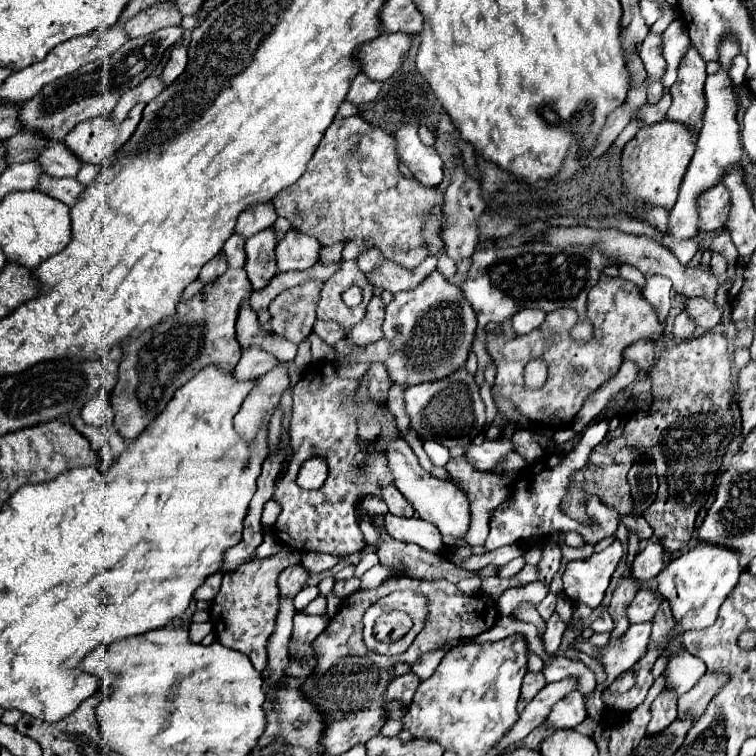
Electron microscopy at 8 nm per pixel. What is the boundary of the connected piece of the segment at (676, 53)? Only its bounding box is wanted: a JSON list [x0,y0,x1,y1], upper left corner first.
[662,19,692,87]

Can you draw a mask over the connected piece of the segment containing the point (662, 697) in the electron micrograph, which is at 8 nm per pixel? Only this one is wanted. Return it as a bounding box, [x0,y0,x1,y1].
[648,691,678,735]

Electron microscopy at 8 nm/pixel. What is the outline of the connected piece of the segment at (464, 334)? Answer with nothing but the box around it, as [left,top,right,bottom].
[382,269,476,385]

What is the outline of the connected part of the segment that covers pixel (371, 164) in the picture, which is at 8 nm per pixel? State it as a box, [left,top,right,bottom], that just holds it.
[272,115,444,269]

